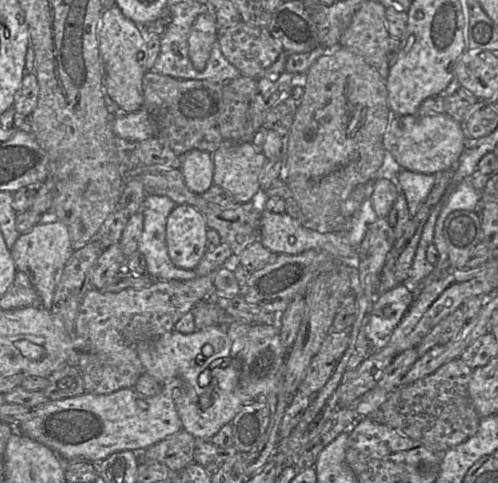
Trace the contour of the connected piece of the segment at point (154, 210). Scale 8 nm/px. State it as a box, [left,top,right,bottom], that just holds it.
[138,195,197,280]

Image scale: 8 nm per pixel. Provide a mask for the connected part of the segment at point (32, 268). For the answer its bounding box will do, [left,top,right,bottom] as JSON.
[10,221,74,310]

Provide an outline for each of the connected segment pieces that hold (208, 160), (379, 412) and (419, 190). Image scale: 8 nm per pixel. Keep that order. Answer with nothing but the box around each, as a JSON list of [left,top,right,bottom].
[[180,149,213,194],[368,357,481,454],[396,169,437,216]]

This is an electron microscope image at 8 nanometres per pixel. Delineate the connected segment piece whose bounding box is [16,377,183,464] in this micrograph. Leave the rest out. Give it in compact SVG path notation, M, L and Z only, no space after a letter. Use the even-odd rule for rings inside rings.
M179 377L166 380L161 392L146 396L135 388L121 388L109 394L84 393L32 409L30 418L17 431L53 450L64 461L99 463L115 452L143 452L150 446L183 429L173 391L182 386Z

